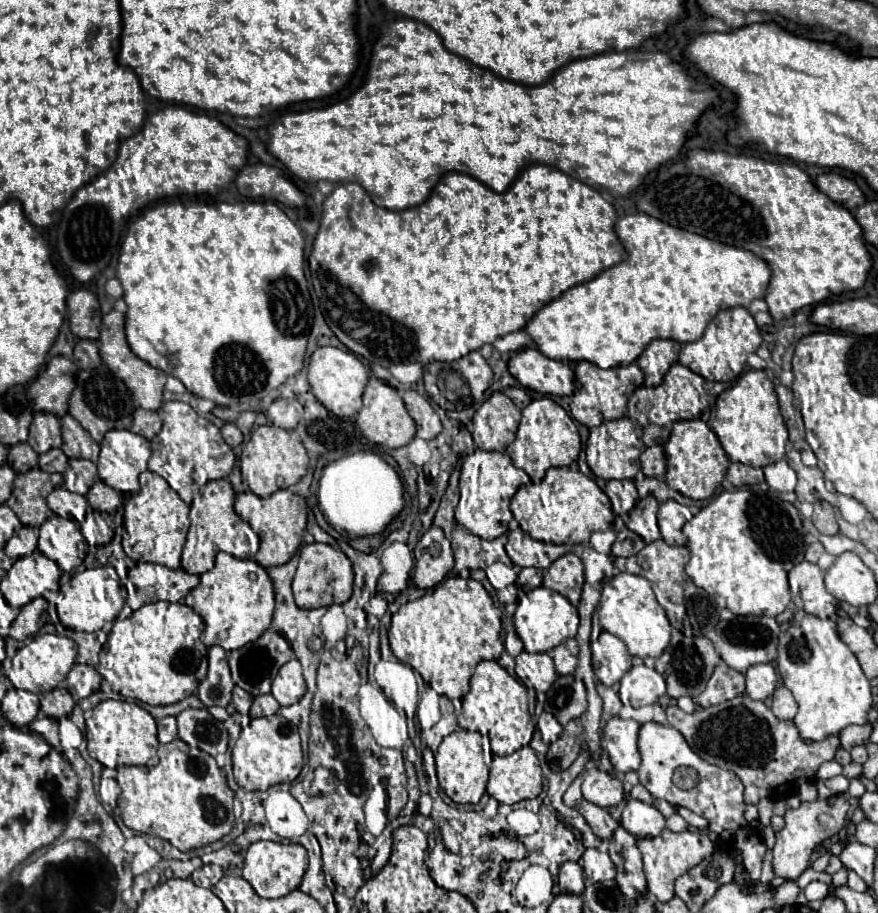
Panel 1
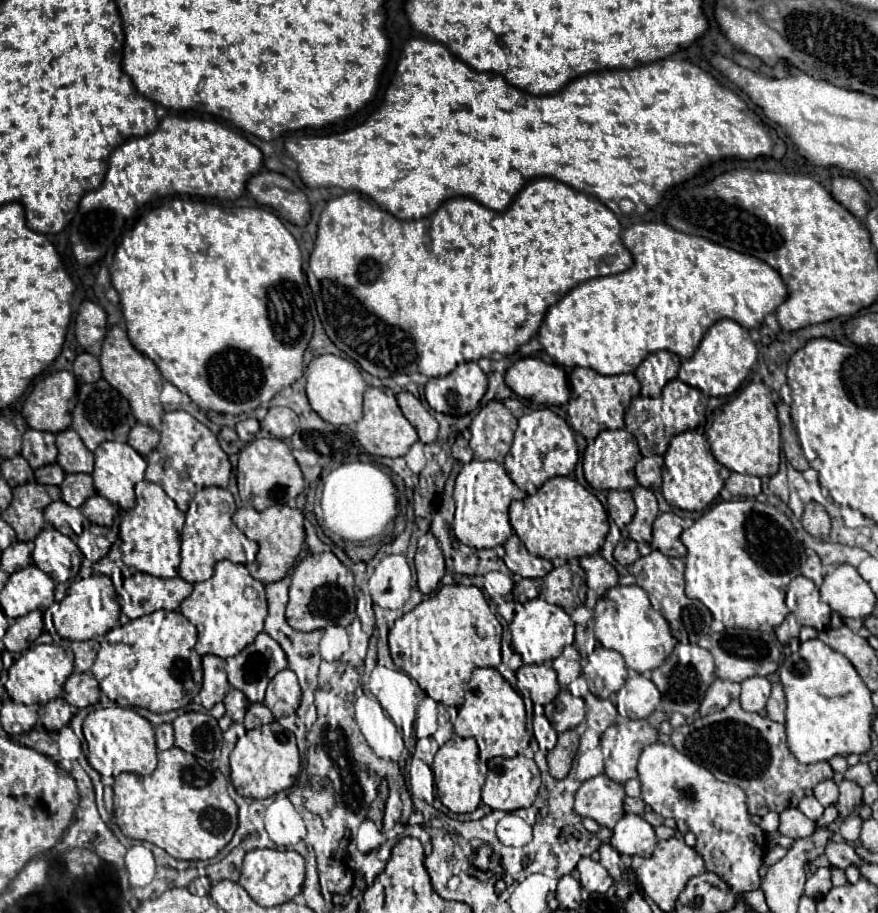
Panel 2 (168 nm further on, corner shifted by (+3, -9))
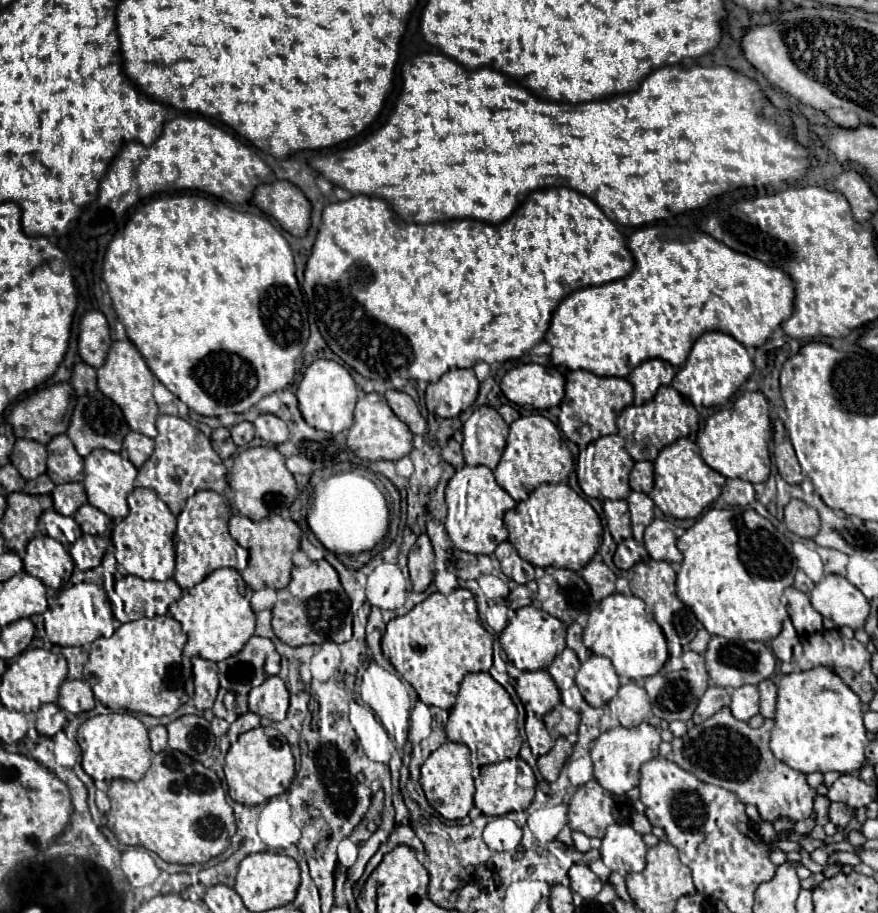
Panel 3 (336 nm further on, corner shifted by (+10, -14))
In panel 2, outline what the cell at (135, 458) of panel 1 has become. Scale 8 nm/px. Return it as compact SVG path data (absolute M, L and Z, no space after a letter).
M105 441L101 443L94 454L93 482L99 495L115 503L119 509L131 509L135 507L135 485L143 481L145 473L145 459L127 443L115 443L115 441Z

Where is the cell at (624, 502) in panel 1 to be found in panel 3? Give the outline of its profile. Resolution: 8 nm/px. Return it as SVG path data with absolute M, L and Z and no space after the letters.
M606 500L604 502L604 514L608 520L608 530L612 532L614 540L632 538L630 512L628 512L626 500Z

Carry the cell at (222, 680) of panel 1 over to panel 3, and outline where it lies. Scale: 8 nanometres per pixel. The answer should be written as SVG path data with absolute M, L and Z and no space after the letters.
M192 658L194 666L194 706L204 712L206 708L214 706L216 694L219 690L218 666L216 662L204 660L204 658Z

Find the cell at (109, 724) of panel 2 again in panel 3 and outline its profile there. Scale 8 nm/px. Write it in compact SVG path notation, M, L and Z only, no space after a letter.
M130 712L110 713L88 718L77 732L77 742L82 748L82 768L98 784L108 786L116 778L140 780L152 764L154 752L150 750L146 726Z

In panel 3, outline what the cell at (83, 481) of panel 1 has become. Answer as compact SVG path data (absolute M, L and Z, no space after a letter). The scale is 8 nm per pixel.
M80 482L58 484L52 490L52 500L54 500L54 510L64 516L72 516L80 506L84 506L88 502L84 486Z

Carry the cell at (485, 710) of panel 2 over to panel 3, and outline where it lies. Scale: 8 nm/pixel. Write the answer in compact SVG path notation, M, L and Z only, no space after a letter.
M488 672L466 674L456 696L456 704L450 710L446 734L448 740L466 744L470 748L472 764L494 764L519 755L522 738L517 728L517 716L518 711L510 694Z

